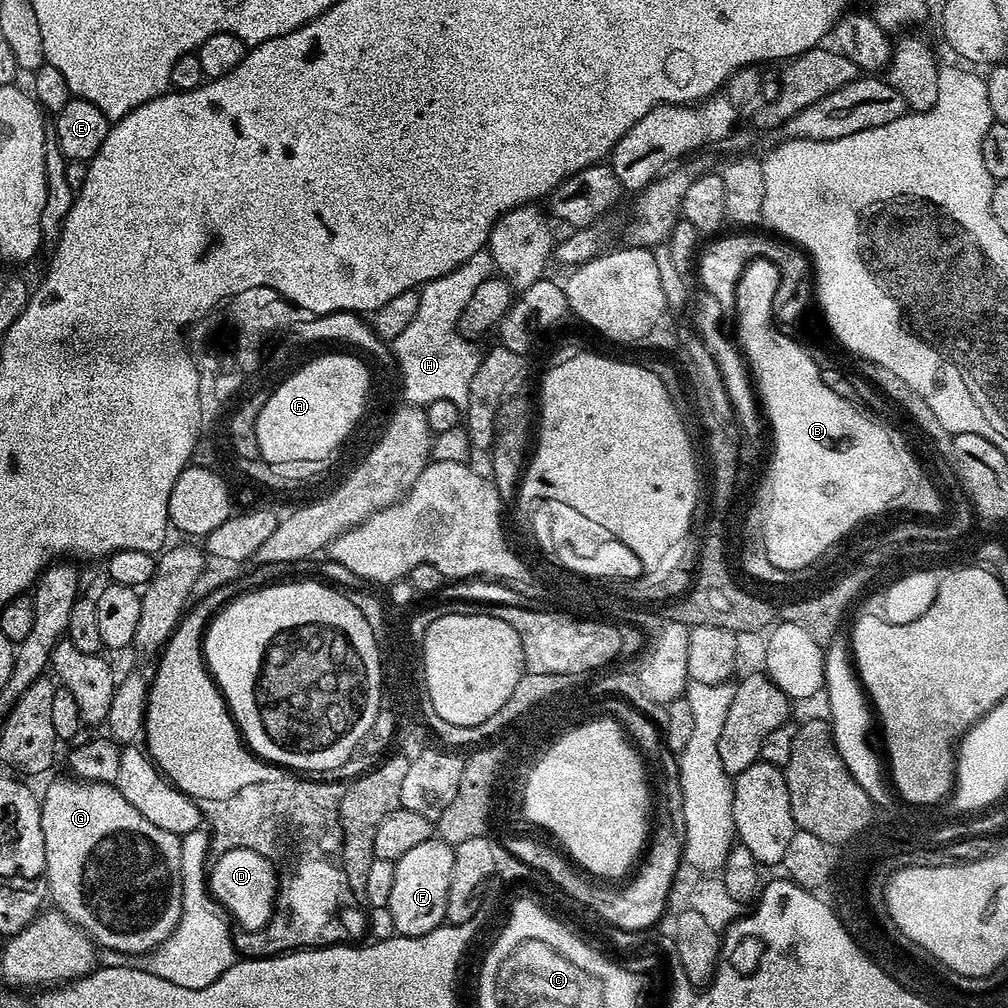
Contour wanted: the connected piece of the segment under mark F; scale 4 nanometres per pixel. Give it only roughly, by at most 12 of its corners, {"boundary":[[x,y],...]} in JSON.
{"boundary":[[433,838],[395,861],[387,908],[401,936],[445,923],[454,847]]}

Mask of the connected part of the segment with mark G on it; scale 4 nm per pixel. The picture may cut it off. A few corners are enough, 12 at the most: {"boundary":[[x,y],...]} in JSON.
{"boundary":[[115,784],[39,797],[51,907],[151,953],[182,914],[180,837]]}

